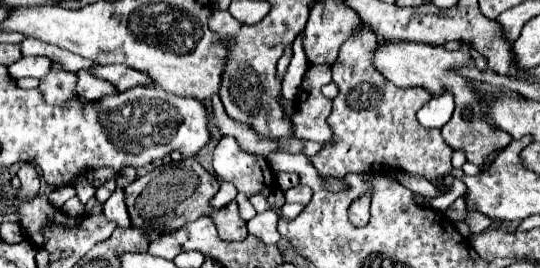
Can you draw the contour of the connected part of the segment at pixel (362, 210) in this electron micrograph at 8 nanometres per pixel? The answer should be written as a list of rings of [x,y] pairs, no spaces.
[[[370,196],[366,198],[360,198],[358,202],[354,202],[352,206],[350,206],[350,210],[348,210],[348,214],[350,214],[350,222],[352,224],[364,224],[368,218],[370,218]]]

